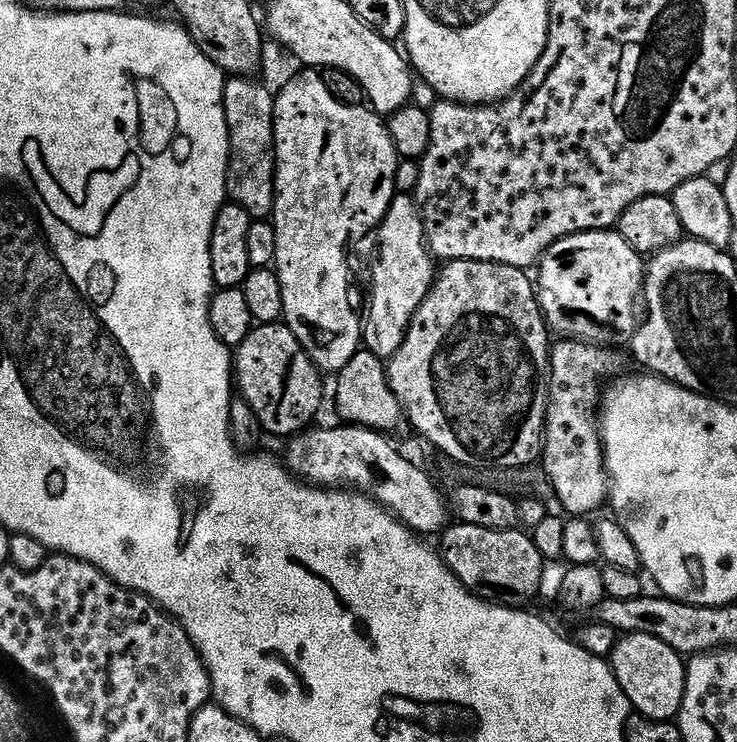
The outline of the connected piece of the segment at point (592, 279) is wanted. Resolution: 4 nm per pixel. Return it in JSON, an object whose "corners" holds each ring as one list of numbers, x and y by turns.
{"corners":[[616,230,603,232,579,232,562,238,540,257,538,271,538,299,544,312,544,319,553,333,569,336,572,340,593,340,600,344,612,340,623,332,632,334,637,331,636,299,641,299,646,284,645,257,626,242,626,238]]}

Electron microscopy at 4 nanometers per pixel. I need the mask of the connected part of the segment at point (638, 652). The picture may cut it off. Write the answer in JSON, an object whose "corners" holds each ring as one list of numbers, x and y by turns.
{"corners":[[648,633,625,635,613,650,610,663,633,709,651,720,675,721,684,702,688,669,683,655]]}

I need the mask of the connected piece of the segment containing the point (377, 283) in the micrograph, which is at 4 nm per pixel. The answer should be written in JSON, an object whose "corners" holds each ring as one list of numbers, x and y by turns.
{"corners":[[396,195,387,216,378,226,379,232,380,253,372,268,372,317,369,320,367,317,362,340,367,351,375,356,391,358,408,337,412,319,436,282,438,268,428,247,420,206,411,195]]}

